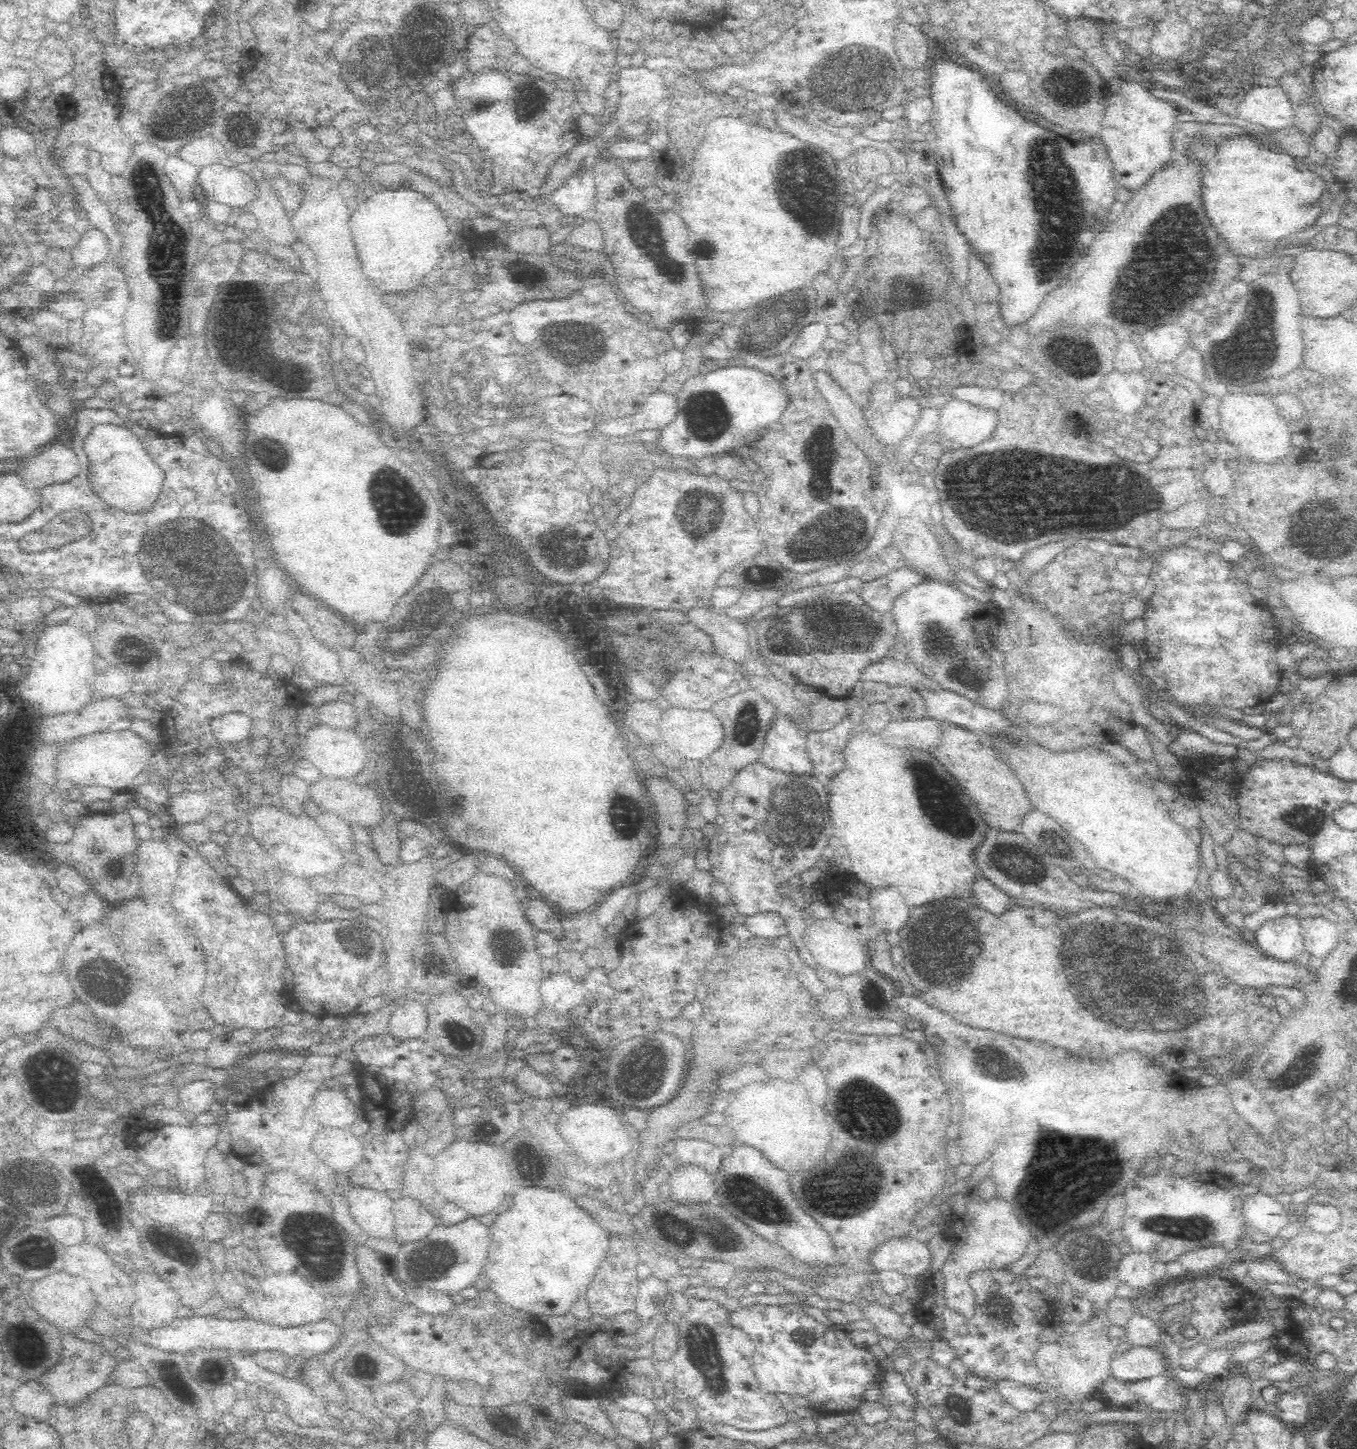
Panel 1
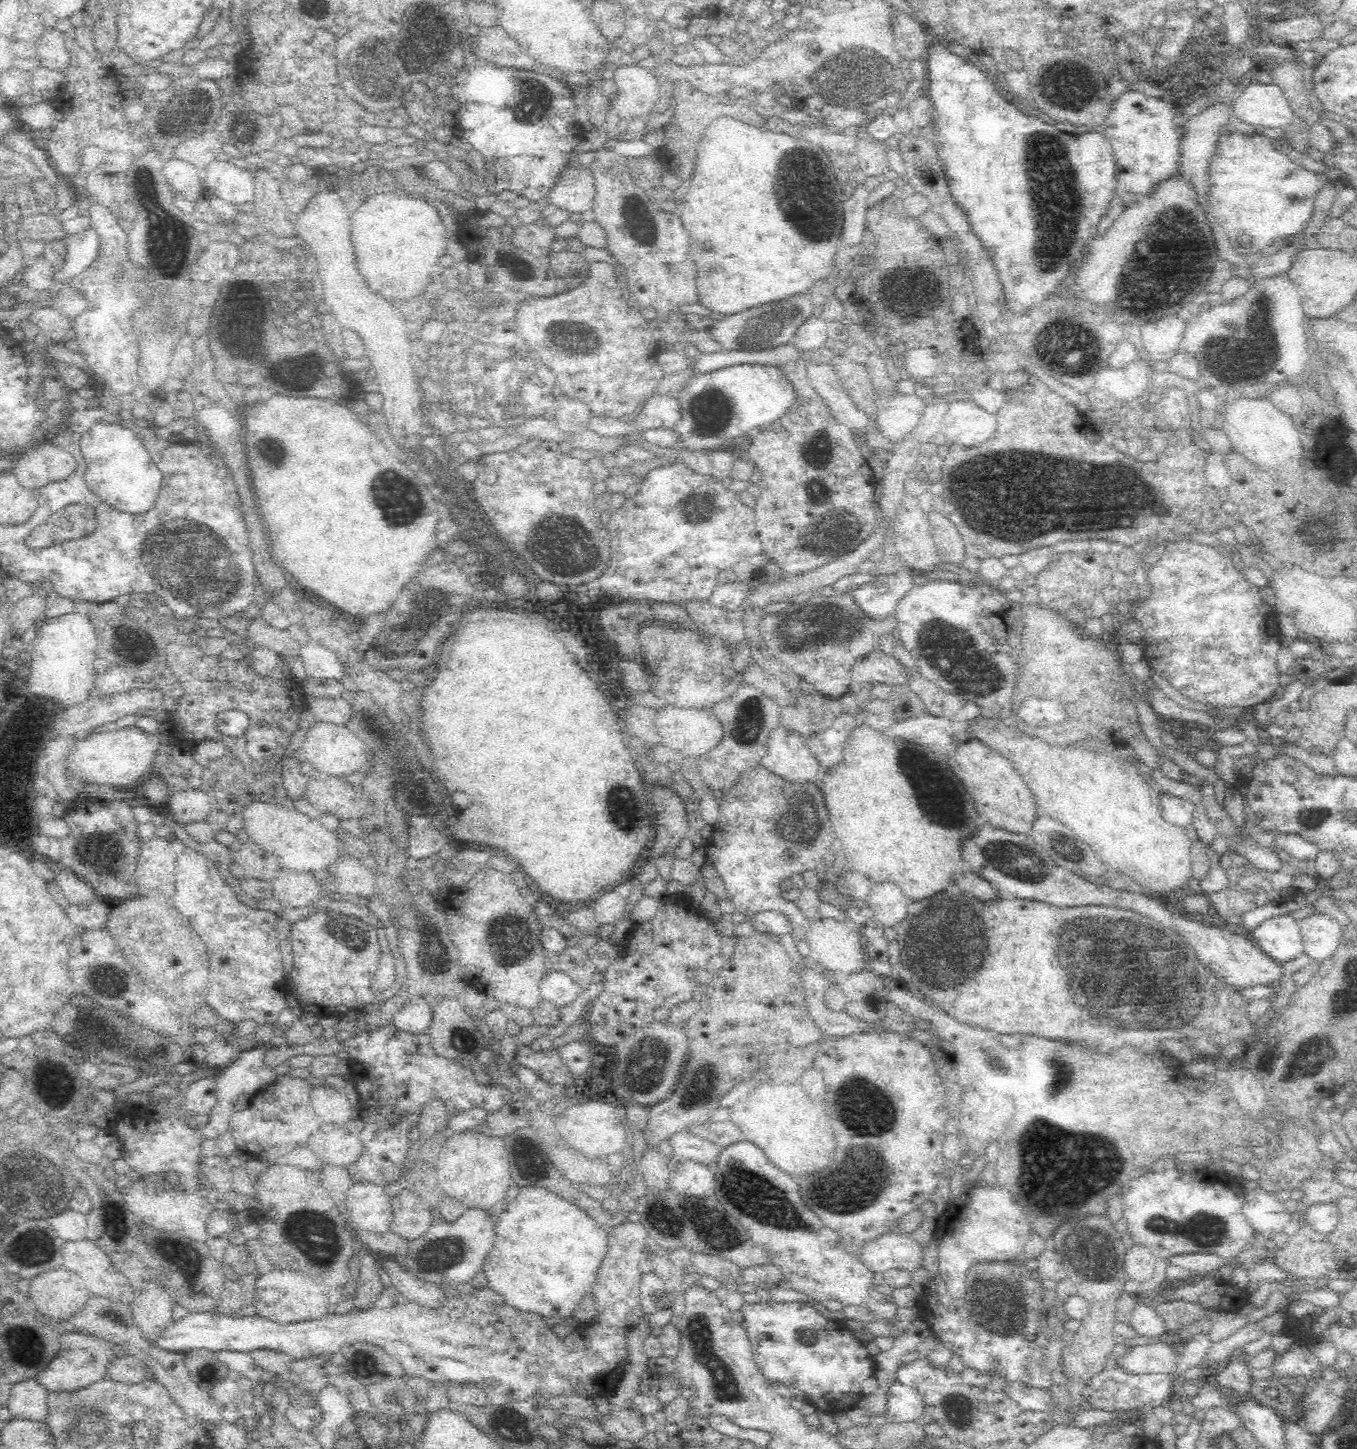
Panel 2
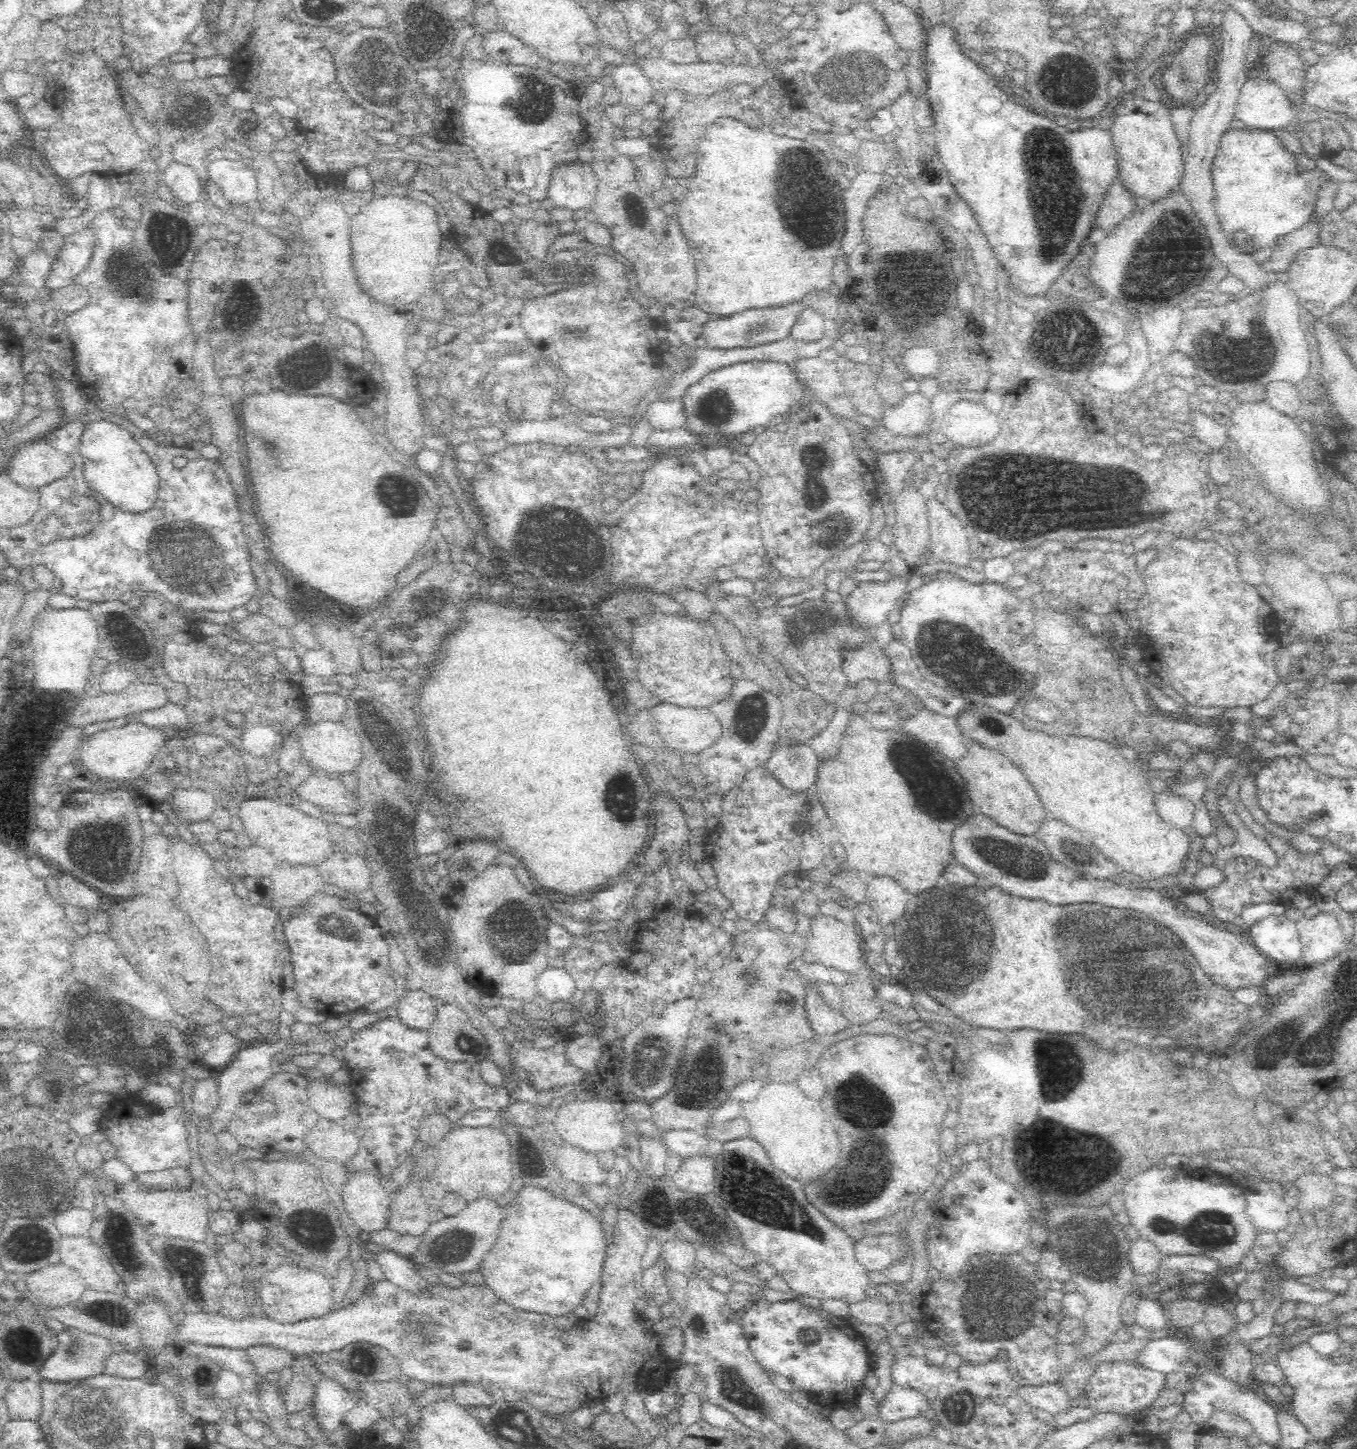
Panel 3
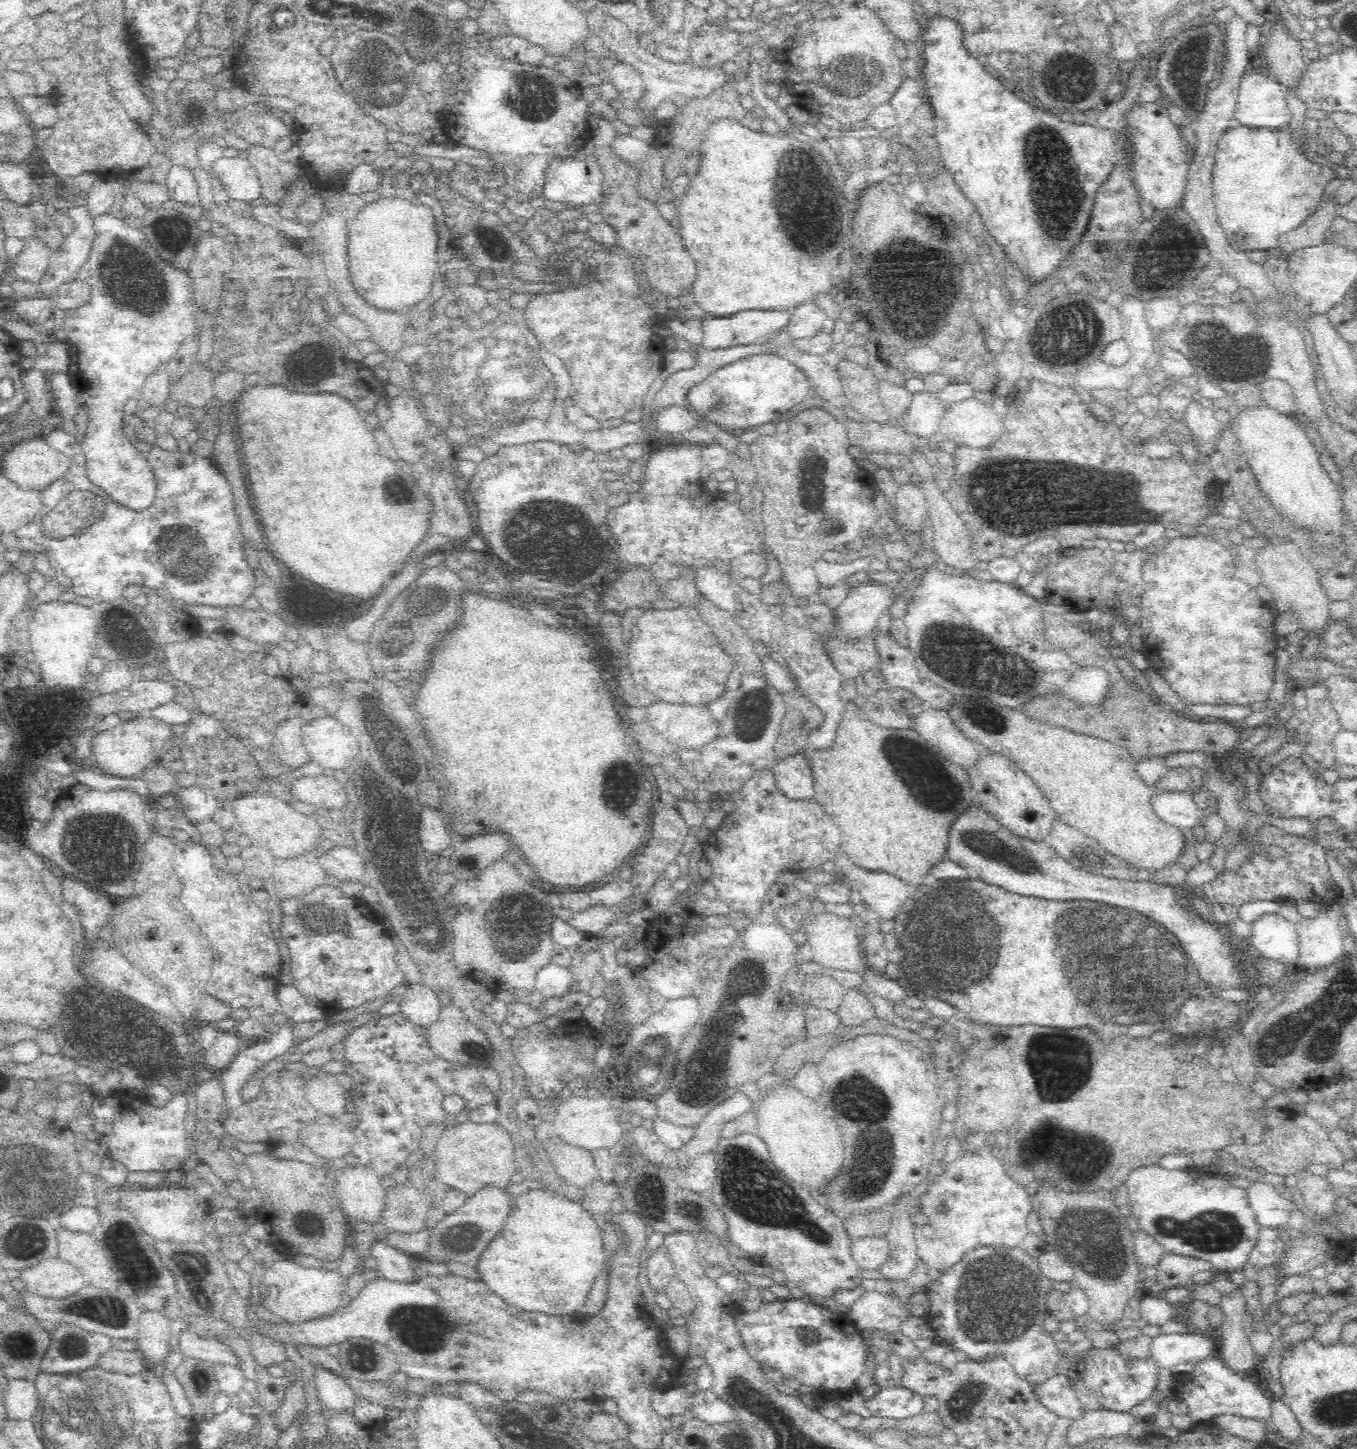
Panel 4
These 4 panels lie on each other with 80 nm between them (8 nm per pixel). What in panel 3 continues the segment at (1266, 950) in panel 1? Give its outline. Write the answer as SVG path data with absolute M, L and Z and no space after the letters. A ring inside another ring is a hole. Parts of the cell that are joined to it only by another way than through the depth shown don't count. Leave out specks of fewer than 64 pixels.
M1288 916L1264 918L1246 933L1258 951L1280 967L1286 967L1303 957L1297 922Z

